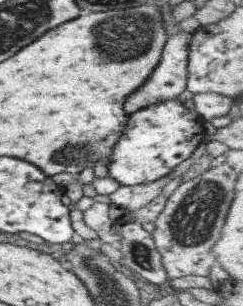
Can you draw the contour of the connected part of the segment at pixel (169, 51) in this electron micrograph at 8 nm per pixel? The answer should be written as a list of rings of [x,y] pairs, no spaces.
[[[181,30],[168,39],[152,75],[126,99],[126,113],[134,113],[159,101],[178,99],[178,95],[187,89],[187,63],[192,39],[193,33]]]

